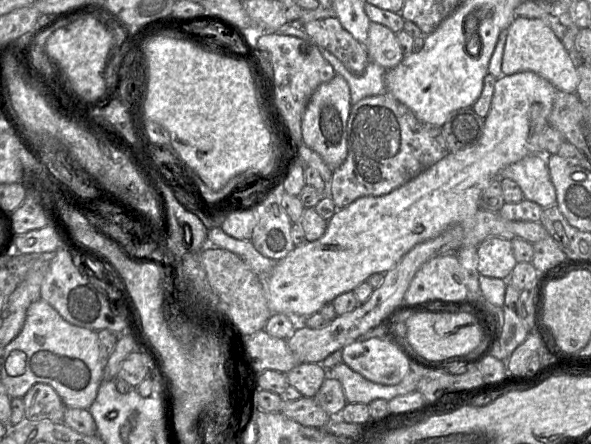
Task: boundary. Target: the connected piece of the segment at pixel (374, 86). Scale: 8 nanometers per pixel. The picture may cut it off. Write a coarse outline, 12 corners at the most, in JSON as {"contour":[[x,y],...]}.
{"contour":[[323,47],[322,56],[350,88],[351,106],[386,91],[386,69],[369,61],[360,76]]}

